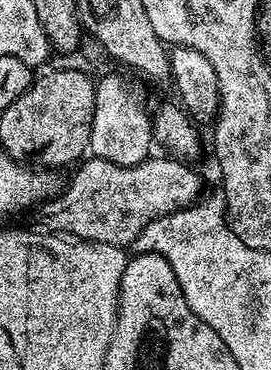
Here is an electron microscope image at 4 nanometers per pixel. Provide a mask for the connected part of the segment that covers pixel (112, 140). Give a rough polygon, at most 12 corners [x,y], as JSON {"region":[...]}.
{"region":[[117,75],[98,78],[89,151],[134,167],[154,146],[150,112]]}

